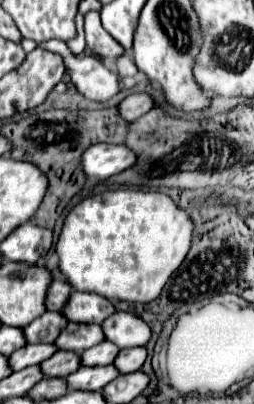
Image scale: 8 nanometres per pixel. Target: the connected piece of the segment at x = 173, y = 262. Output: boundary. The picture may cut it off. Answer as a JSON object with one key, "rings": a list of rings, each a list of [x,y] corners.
{"rings":[[[103,191],[77,203],[65,217],[55,253],[59,257],[59,271],[67,283],[77,291],[91,291],[105,299],[119,299],[129,303],[151,303],[159,297],[161,289],[183,263],[185,253],[191,247],[193,223],[189,215],[179,209],[165,193],[155,191]]]}

